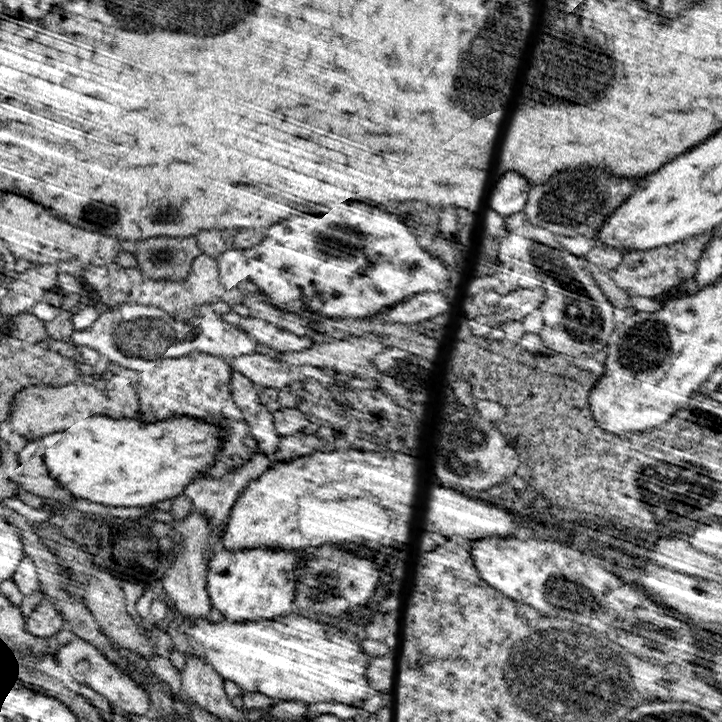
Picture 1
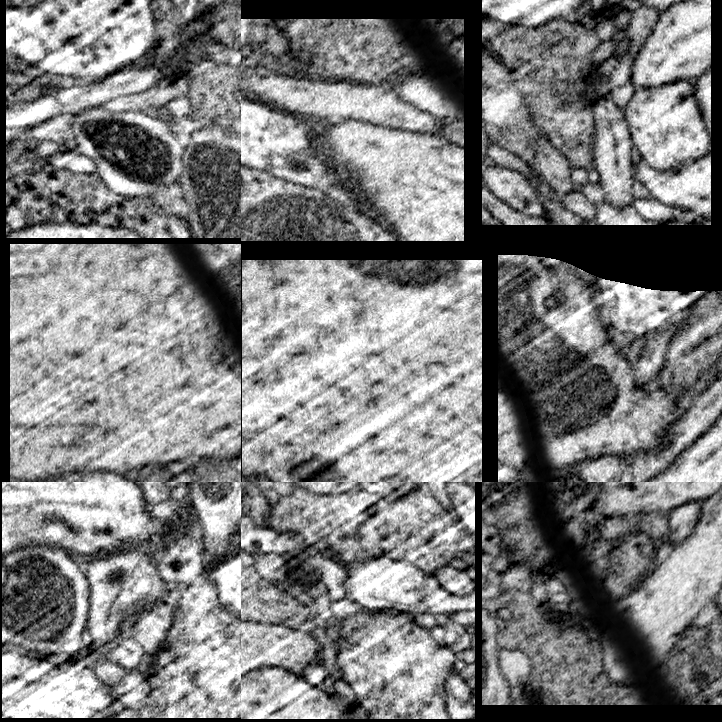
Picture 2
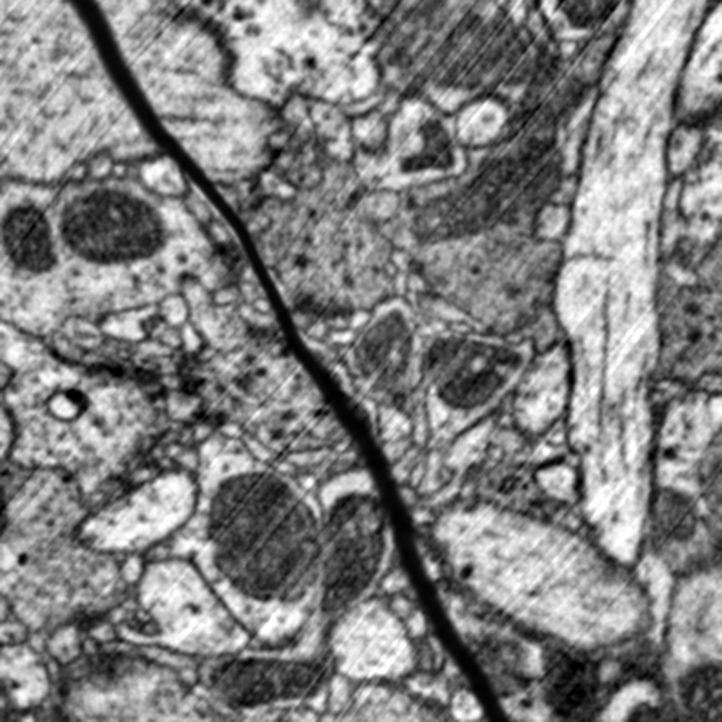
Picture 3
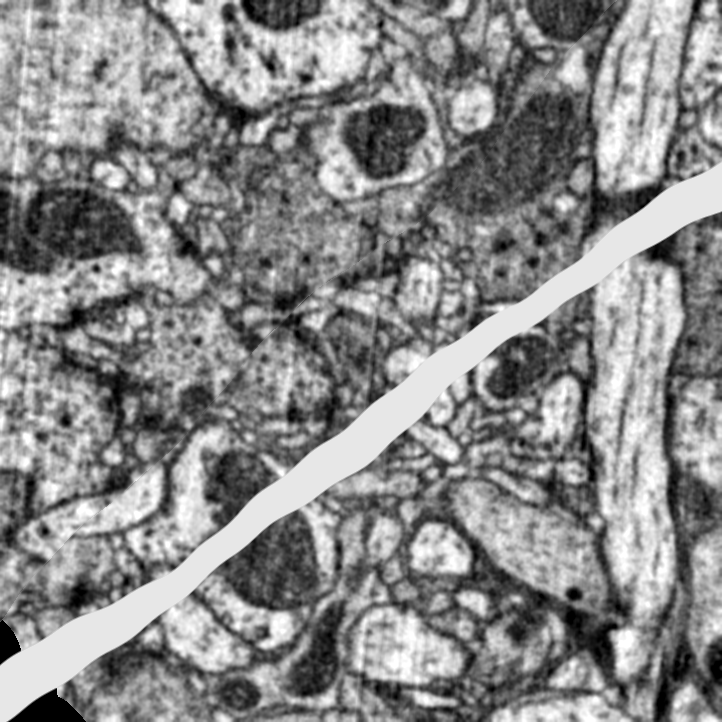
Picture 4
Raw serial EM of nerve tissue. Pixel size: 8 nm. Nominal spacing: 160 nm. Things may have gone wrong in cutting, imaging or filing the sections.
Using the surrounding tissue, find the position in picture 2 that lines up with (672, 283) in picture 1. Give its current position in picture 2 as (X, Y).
(624, 575)

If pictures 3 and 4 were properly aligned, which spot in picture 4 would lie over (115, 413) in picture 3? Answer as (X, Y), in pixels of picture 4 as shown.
(81, 411)

